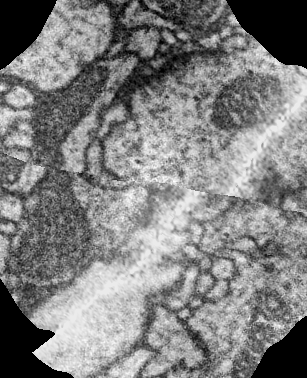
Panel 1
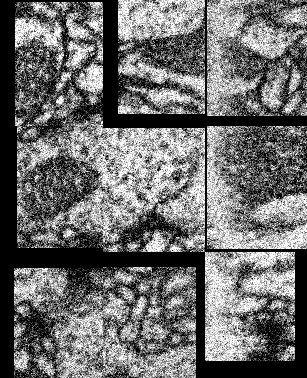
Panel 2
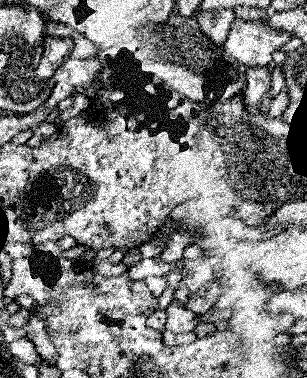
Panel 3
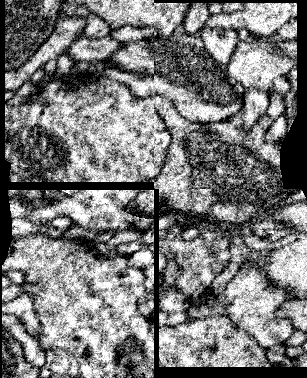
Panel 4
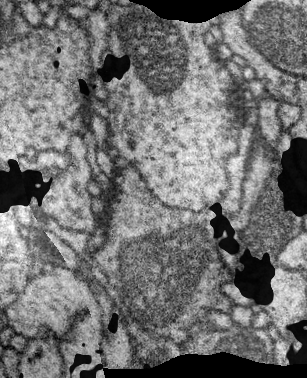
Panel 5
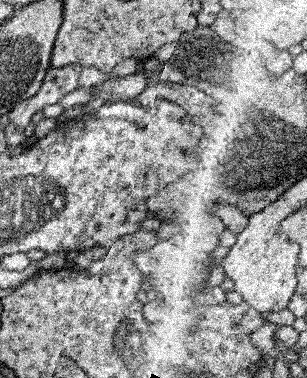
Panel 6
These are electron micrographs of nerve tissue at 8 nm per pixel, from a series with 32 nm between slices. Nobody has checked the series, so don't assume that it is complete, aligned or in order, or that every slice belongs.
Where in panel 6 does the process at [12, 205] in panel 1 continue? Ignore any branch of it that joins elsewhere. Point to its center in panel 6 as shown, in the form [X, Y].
[278, 62]

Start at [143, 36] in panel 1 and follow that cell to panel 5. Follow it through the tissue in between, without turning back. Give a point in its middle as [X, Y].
[270, 128]

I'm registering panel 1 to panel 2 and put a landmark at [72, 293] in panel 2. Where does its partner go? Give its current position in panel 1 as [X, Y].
[284, 190]

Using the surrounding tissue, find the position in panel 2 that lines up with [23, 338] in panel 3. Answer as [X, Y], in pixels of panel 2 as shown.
[20, 349]

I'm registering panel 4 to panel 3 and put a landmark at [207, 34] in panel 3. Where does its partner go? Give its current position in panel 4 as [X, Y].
[210, 55]

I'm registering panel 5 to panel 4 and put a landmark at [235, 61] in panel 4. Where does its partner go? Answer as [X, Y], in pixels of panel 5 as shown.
[279, 269]

